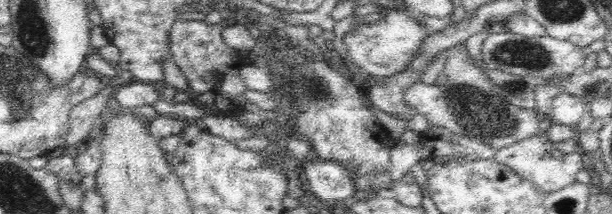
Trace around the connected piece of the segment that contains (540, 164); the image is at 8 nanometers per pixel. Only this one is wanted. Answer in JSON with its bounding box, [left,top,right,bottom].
[495,130,588,193]

